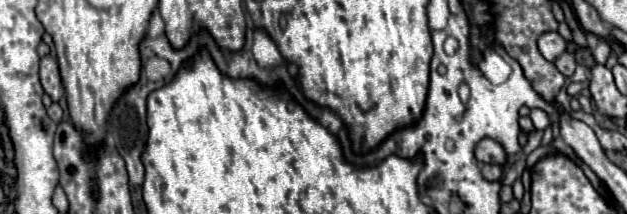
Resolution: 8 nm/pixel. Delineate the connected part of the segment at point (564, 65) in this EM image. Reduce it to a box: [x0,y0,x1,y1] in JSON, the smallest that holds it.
[555,54,575,76]

